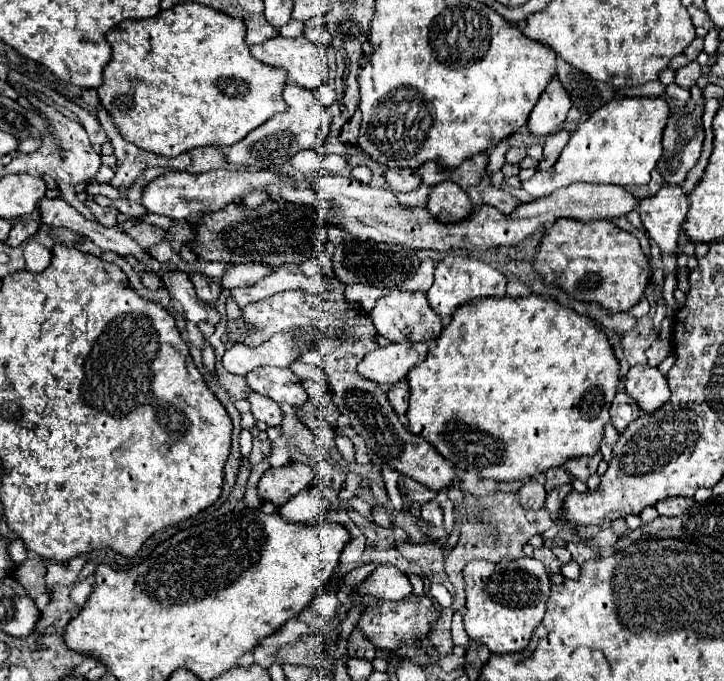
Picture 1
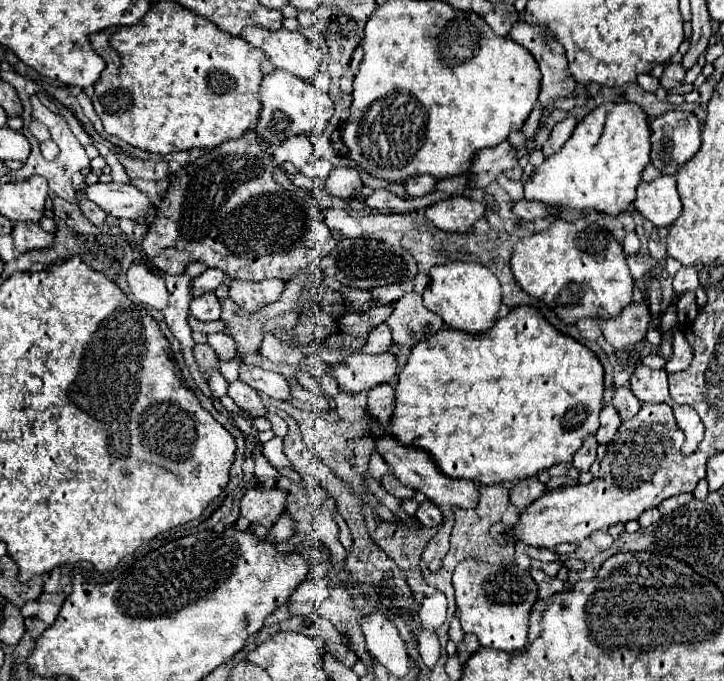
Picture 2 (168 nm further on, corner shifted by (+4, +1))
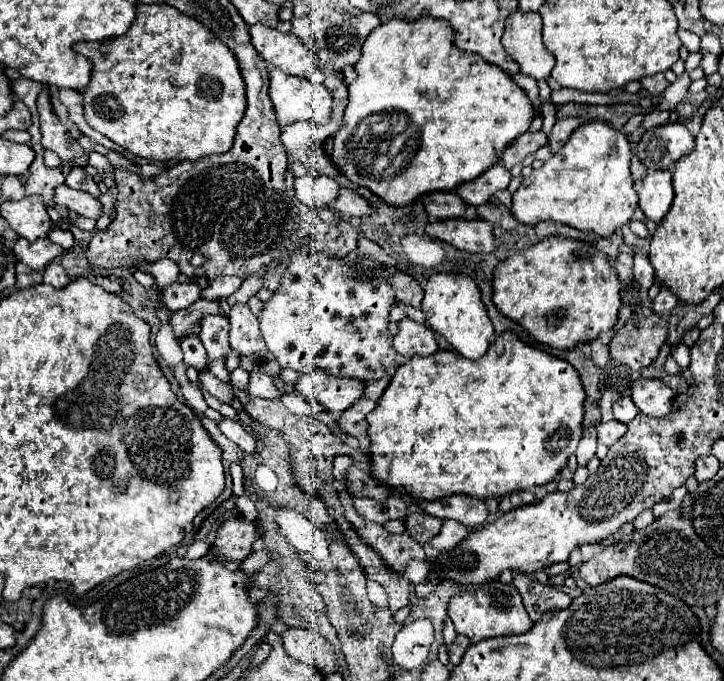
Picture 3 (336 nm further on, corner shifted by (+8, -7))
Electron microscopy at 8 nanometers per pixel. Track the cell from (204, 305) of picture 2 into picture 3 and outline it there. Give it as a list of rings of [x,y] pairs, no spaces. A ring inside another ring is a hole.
[[[206,316],[200,322],[198,338],[208,352],[208,364],[226,356],[228,370],[232,372],[239,366],[240,357],[228,346],[228,318],[226,316]]]

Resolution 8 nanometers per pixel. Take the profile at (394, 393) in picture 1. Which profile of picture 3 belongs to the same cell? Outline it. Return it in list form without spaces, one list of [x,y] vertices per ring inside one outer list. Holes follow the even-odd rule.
[[[360,398],[354,406],[350,406],[348,410],[342,412],[340,416],[340,428],[350,434],[356,436],[358,440],[368,438],[368,422],[366,422],[366,414],[372,412],[378,404],[370,398]]]

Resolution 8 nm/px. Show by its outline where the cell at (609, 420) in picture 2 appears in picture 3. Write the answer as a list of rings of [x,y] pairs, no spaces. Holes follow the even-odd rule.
[[[610,420],[610,422],[598,422],[596,430],[598,430],[598,442],[612,446],[626,432],[626,426],[620,424],[618,420]]]

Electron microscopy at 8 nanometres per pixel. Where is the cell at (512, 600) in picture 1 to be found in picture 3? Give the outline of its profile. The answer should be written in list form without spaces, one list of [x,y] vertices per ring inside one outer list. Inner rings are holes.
[[[492,580],[480,588],[458,592],[448,602],[448,616],[452,618],[456,632],[470,638],[472,644],[498,638],[498,636],[514,636],[514,634],[526,634],[534,622],[528,618],[522,596],[518,594],[514,584],[504,584],[500,580]]]

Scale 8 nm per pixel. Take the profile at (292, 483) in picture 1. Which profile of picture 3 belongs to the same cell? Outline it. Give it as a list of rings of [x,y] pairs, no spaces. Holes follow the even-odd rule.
[[[234,516],[220,524],[220,530],[212,544],[212,554],[218,558],[226,558],[228,562],[240,562],[252,552],[252,544],[258,536],[260,534],[256,520]]]

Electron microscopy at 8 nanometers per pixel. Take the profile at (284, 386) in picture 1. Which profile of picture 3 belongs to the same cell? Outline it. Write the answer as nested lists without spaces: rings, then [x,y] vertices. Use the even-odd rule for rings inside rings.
[[[262,372],[250,374],[250,382],[248,382],[246,392],[250,396],[258,396],[258,398],[266,398],[266,400],[278,400],[282,396],[282,392],[274,386],[274,380]]]

